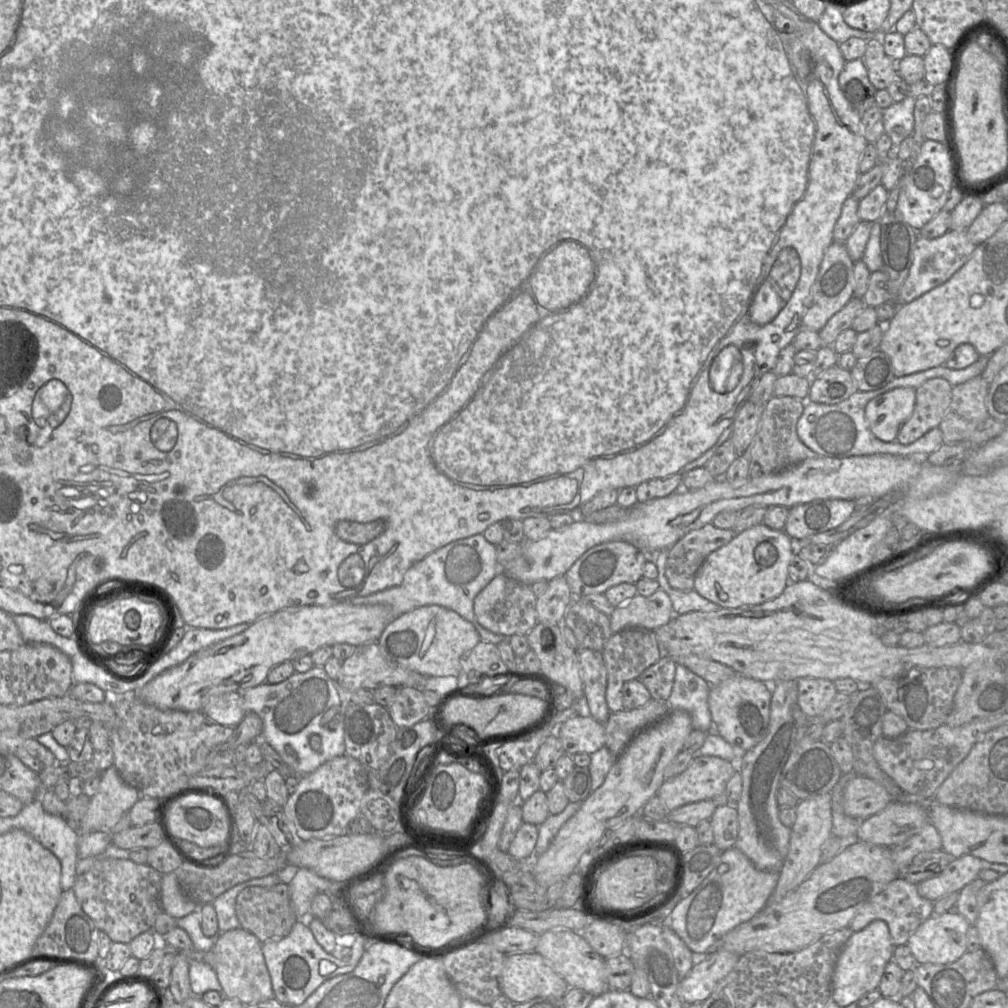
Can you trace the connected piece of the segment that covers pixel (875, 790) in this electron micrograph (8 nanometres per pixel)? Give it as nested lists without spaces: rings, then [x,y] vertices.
[[[858,775],[849,780],[844,789],[843,809],[847,816],[865,820],[892,801],[891,795],[882,785]]]

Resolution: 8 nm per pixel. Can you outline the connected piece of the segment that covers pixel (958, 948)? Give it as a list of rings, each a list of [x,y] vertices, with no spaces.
[[[959,913],[931,915],[910,936],[910,948],[916,964],[948,964],[957,961],[967,951],[967,931],[971,925]]]

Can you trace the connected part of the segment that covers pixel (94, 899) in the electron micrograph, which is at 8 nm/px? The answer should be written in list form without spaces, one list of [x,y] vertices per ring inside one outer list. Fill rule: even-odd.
[[[109,858],[97,862],[89,871],[77,876],[73,886],[76,899],[83,911],[93,920],[96,927],[104,931],[113,942],[129,944],[139,934],[154,930],[161,906],[162,874],[148,864],[137,864],[130,859]]]

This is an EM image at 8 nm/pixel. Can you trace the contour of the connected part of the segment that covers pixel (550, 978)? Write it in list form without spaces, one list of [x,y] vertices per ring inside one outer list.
[[[536,951],[515,952],[505,958],[502,969],[502,994],[515,1004],[537,997],[562,998],[569,988],[567,982]]]

